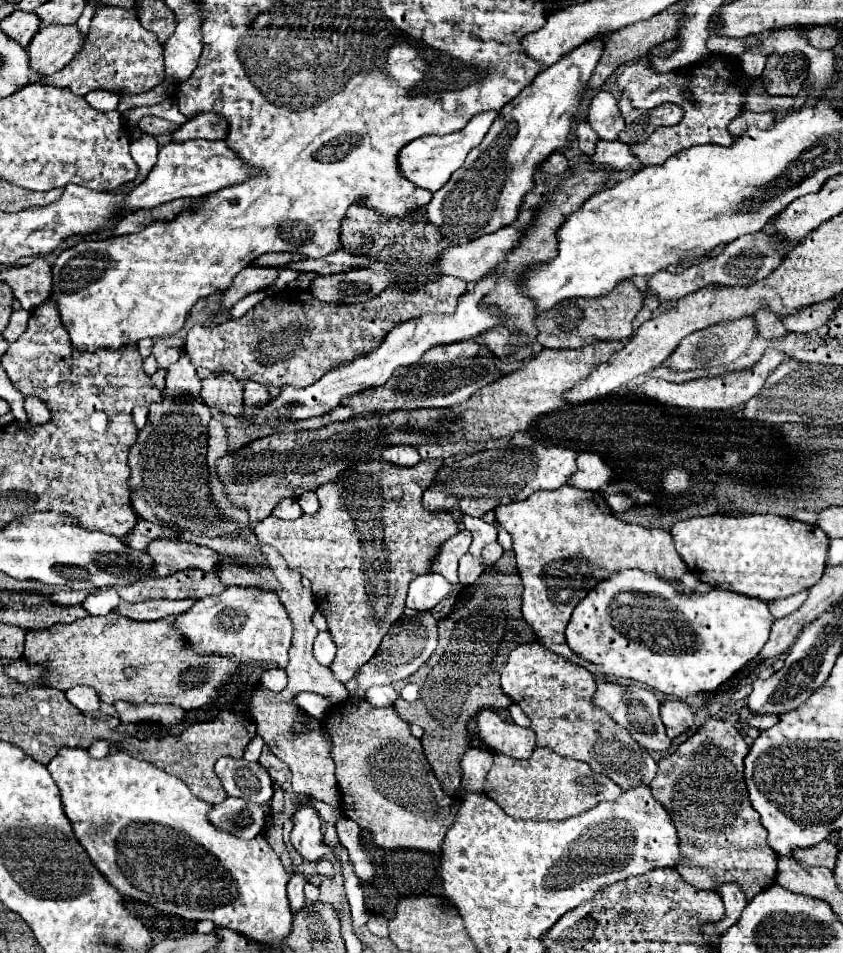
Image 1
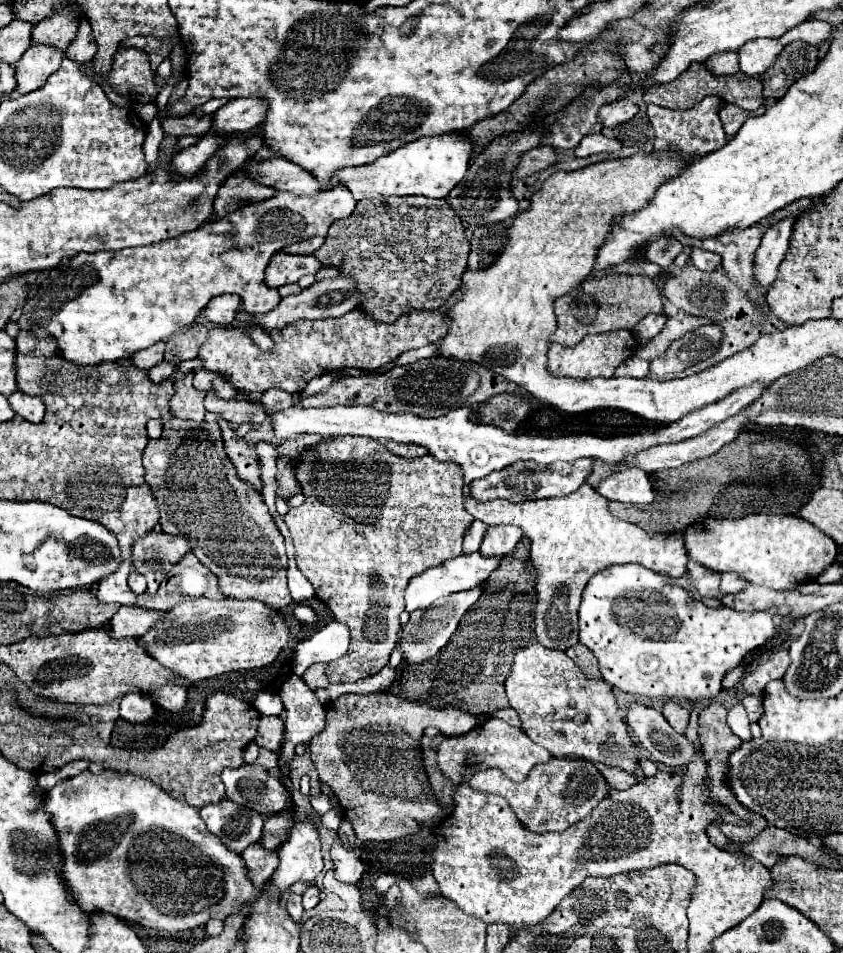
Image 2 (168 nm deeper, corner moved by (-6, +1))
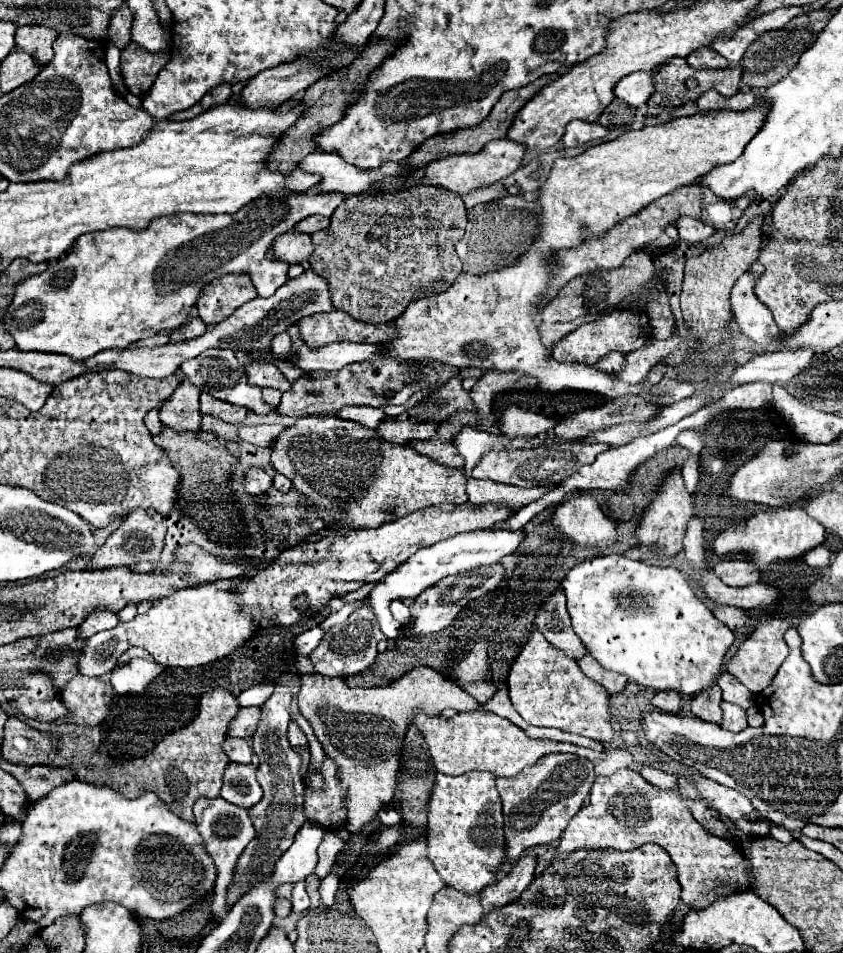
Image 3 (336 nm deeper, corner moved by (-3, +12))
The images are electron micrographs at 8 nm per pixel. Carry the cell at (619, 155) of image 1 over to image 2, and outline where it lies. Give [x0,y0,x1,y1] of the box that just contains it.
[574,134,622,158]

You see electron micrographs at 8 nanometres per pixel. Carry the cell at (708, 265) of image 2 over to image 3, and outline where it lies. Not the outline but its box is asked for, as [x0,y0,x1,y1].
[675,217,715,245]

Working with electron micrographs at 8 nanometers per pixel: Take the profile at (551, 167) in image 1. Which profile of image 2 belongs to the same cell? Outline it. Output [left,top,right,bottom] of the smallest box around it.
[514,146,556,178]

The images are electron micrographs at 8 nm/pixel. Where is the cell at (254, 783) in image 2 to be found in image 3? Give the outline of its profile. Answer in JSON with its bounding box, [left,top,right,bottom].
[221,763,263,809]

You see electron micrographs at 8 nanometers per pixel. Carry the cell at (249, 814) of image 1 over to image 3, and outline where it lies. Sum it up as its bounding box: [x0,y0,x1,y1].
[193,797,255,921]

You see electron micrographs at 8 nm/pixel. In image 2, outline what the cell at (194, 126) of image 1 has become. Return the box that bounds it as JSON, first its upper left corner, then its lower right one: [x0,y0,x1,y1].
[212,98,268,134]

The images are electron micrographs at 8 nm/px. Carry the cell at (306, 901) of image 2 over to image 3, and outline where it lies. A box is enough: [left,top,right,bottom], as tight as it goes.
[291,881,311,913]

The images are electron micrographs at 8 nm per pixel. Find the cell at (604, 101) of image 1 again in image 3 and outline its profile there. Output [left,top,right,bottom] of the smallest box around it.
[613,71,653,107]

